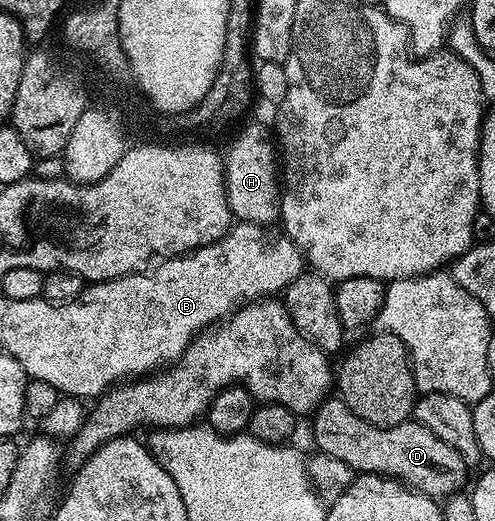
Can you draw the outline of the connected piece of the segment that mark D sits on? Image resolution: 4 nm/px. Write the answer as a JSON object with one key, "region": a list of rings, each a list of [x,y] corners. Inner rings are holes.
{"region":[[[340,398],[325,399],[320,408],[312,413],[312,420],[313,440],[317,443],[316,451],[325,452],[331,458],[339,458],[343,462],[347,462],[347,466],[351,466],[354,473],[388,476],[401,481],[405,487],[413,489],[414,492],[422,492],[424,496],[434,498],[451,496],[454,492],[462,491],[466,487],[464,484],[467,465],[464,458],[455,450],[451,450],[451,446],[447,446],[445,442],[435,438],[435,434],[431,434],[431,430],[427,430],[422,424],[406,422],[390,428],[380,428],[359,418],[359,414],[350,410]]]}

